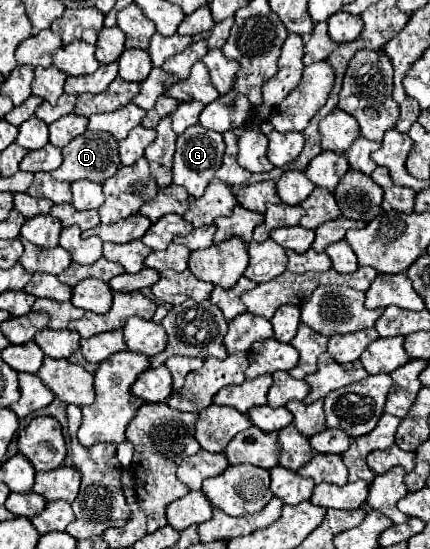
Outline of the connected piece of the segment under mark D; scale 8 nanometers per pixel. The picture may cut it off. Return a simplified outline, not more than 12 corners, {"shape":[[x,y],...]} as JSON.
{"shape":[[87,130],[63,148],[61,182],[105,182],[121,168],[117,140]]}

